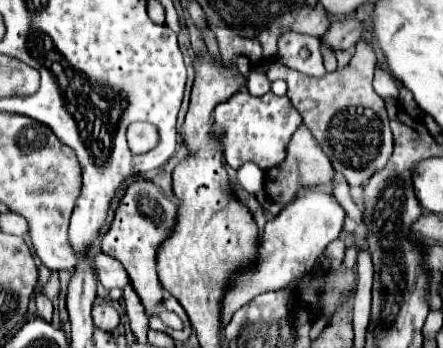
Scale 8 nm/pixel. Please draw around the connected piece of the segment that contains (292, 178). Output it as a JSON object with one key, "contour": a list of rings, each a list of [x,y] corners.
{"contour":[[[301,126],[301,128],[297,128],[297,132],[293,134],[293,138],[287,146],[285,162],[281,166],[275,166],[269,172],[265,172],[265,190],[267,190],[267,196],[271,198],[271,202],[287,204],[297,194],[297,188],[329,184],[333,180],[333,176],[335,176],[335,170],[333,170],[329,158],[315,144],[315,140],[313,140],[311,132],[307,130],[307,126]]]}

